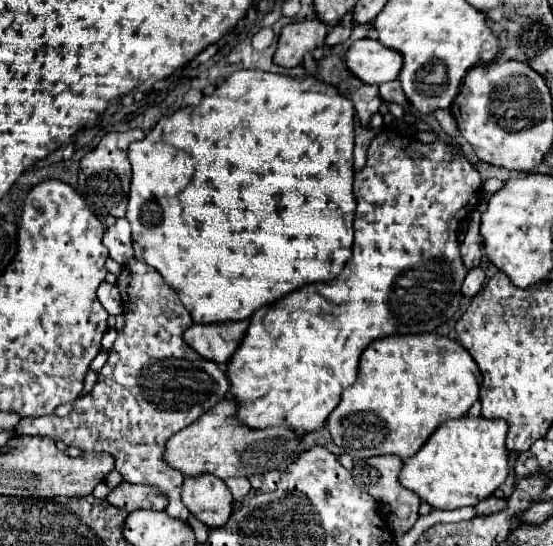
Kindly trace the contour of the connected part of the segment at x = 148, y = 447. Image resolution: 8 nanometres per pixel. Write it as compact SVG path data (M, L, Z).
M132 258L128 264L124 264L120 276L118 276L118 290L122 294L124 302L124 328L118 332L118 338L108 354L106 364L98 372L98 380L92 388L92 392L78 396L74 400L74 408L68 416L60 418L56 414L50 416L38 416L38 418L22 418L16 426L18 434L38 434L48 436L52 440L62 440L68 446L76 446L84 452L106 452L116 460L116 470L122 474L122 478L130 484L144 484L154 486L162 490L168 498L166 512L174 518L188 522L188 510L180 500L182 480L184 474L180 470L174 470L164 462L166 442L170 436L180 432L182 428L190 426L194 420L198 420L204 412L208 412L212 406L216 406L228 392L230 382L226 374L220 370L216 362L210 362L202 358L196 350L186 346L182 334L188 326L194 324L190 318L190 312L178 302L178 296L174 294L174 288L170 288L162 274L154 270L152 266Z

